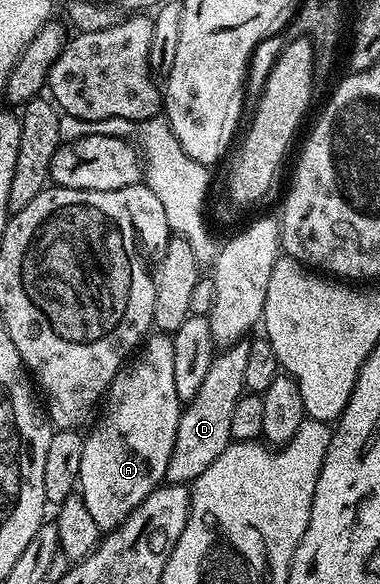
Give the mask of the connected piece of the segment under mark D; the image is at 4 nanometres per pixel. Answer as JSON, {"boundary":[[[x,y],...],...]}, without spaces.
{"boundary":[[[243,340],[215,353],[204,382],[191,402],[185,403],[176,428],[176,444],[168,460],[165,481],[170,484],[189,484],[224,452],[232,439],[232,411],[246,390],[244,372],[247,371],[250,342]]]}

